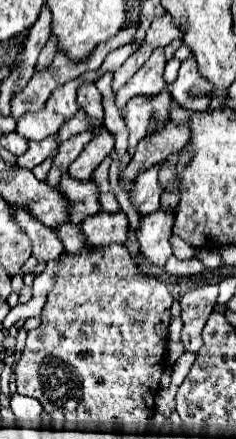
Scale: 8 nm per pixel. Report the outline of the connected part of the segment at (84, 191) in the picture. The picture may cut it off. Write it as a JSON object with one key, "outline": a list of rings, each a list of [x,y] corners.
{"outline":[[[68,174],[62,176],[58,190],[62,192],[66,204],[68,204],[68,220],[72,224],[82,222],[82,218],[100,212],[98,206],[98,186],[88,182],[78,182],[70,178]]]}

